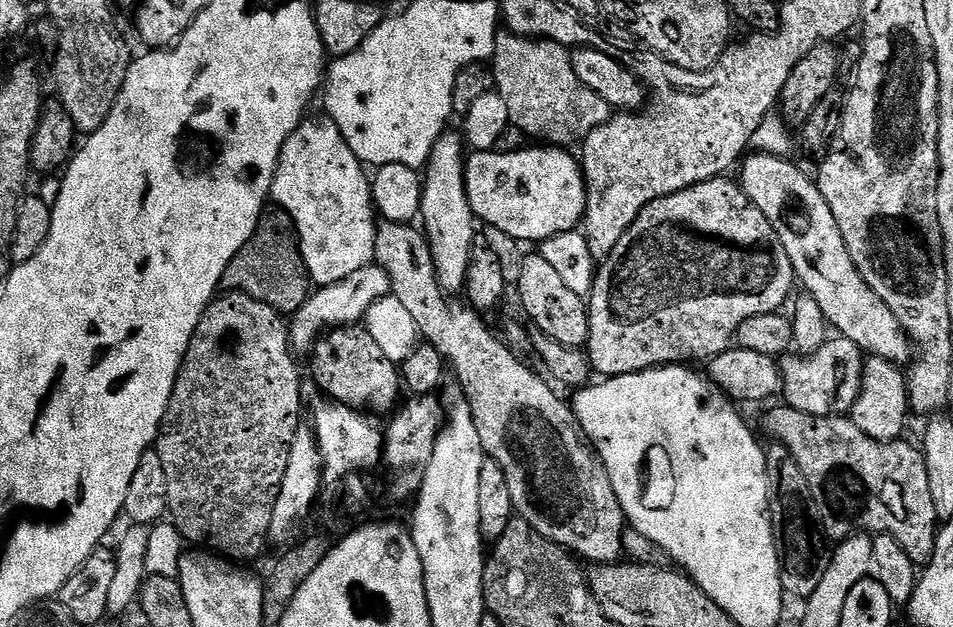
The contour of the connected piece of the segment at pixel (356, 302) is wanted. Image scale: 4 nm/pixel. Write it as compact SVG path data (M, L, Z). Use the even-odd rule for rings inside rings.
M377 264L356 270L342 282L319 287L312 295L309 295L307 302L293 313L289 321L289 344L295 353L309 353L316 341L323 335L324 330L361 323L367 316L370 306L382 297L391 295L391 291L392 283L389 275Z

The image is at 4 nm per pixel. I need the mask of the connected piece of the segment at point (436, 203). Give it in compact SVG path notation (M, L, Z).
M445 130L438 138L438 142L434 142L434 150L430 154L426 165L426 175L422 180L424 189L419 215L419 219L424 220L422 231L428 237L438 282L449 294L455 294L456 291L464 288L466 270L470 262L470 250L478 235L478 221L476 215L472 213L466 194L466 178L464 177L466 141L459 131L452 131Z

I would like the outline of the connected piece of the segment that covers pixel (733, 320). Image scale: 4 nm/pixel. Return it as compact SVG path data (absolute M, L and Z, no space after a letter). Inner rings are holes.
M732 178L707 180L698 186L690 186L686 190L678 190L674 194L650 202L640 211L640 217L626 230L626 234L618 238L614 250L610 250L608 257L599 261L592 294L586 300L590 322L586 351L588 361L592 363L593 373L607 378L638 374L651 368L663 368L669 364L684 366L692 362L688 360L711 362L715 356L733 347L738 326L742 326L746 318L754 318L758 314L780 312L783 309L783 304L787 302L788 295L792 292L792 284L794 288L797 283L794 270L790 266L790 258L786 258L786 246L782 246L774 226L766 222L766 214L762 214L762 210L754 206L754 202L744 192L743 187L735 179L732 179L733 181L728 179Z

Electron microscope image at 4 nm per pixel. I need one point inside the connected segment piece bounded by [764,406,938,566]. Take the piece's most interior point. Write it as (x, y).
(861, 485)

